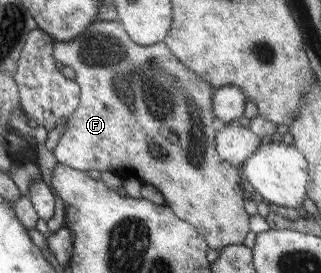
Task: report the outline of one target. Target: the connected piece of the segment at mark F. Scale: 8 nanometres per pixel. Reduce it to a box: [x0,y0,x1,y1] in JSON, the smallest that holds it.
[51,20,249,252]

